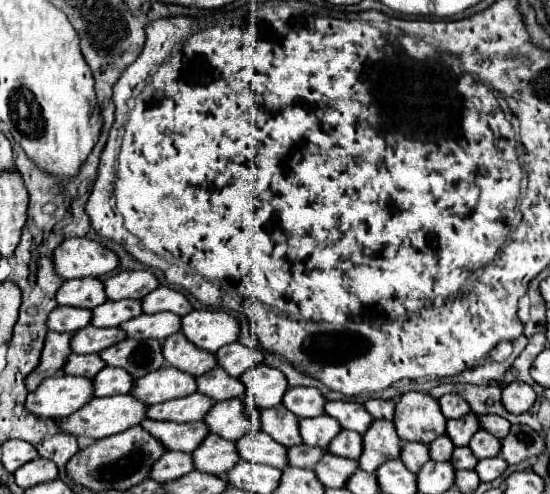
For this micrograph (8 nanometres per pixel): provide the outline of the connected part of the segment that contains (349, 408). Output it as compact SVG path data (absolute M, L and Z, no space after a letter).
M327 402L325 404L325 412L335 418L341 428L345 430L353 430L363 434L363 430L367 430L367 426L371 426L371 414L367 414L367 410L363 408L363 404L357 402Z

